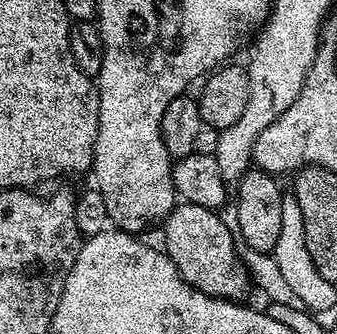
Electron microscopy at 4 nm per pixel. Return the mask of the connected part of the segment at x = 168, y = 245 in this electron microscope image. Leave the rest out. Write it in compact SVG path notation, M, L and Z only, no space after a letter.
M182 201L176 202L175 208L163 220L161 230L163 230L162 250L167 252L181 278L194 291L200 291L218 299L239 301L244 298L243 294L246 293L247 287L249 289L249 272L240 259L240 248L235 248L235 243L237 244L236 236L227 228L222 214L218 210Z

